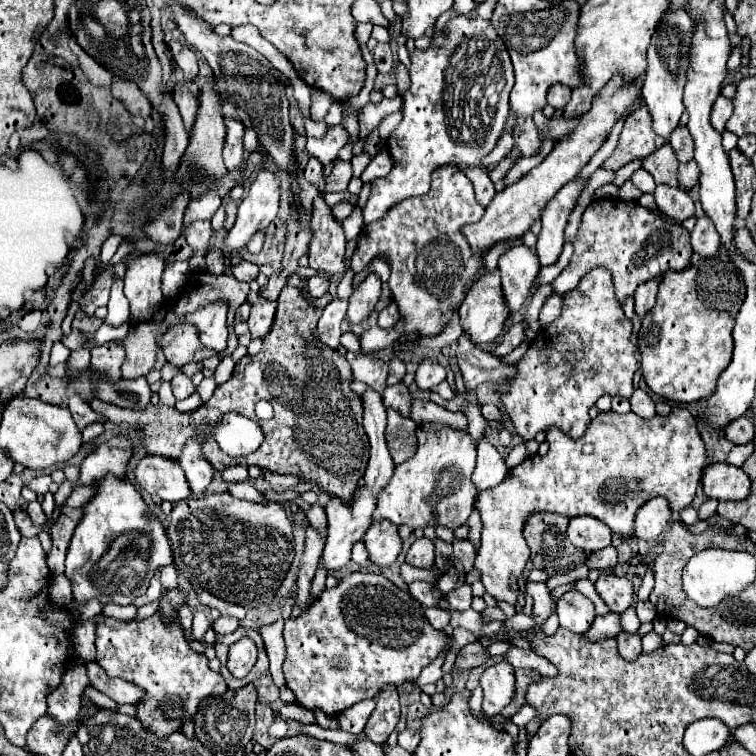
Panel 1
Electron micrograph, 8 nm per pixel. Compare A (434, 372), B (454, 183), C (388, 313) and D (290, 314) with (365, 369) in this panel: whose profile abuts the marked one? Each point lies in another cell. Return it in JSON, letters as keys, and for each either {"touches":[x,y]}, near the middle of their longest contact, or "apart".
{"A":"apart","B":{"touches":[367,354]},"C":"apart","D":{"touches":[350,366]}}

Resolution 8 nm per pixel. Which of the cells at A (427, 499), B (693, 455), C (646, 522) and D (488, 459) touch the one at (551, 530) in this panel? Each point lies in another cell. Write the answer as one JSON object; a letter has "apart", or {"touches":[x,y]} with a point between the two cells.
{"A":"apart","B":{"touches":[528,519]},"C":"apart","D":"apart"}

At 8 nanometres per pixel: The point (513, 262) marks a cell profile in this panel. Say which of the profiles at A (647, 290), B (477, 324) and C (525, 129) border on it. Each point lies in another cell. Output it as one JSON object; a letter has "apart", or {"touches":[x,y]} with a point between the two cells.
{"A":"apart","B":{"touches":[502,290]},"C":"apart"}

